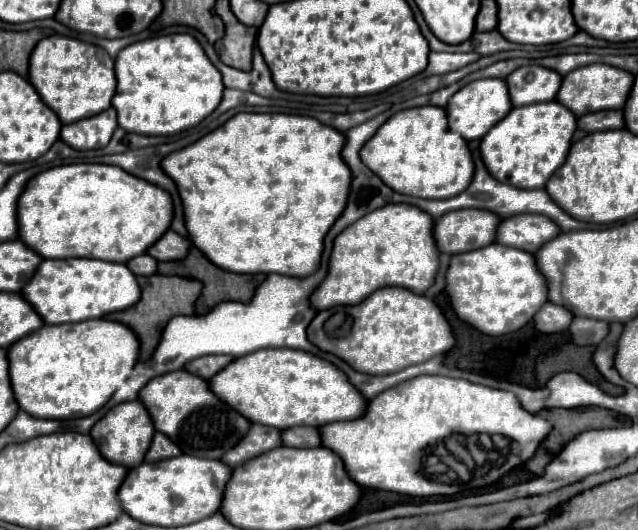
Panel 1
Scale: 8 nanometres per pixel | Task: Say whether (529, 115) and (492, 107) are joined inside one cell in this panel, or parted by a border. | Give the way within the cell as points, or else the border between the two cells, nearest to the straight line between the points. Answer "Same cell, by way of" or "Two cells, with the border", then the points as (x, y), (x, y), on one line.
Two cells, with the border (481, 141), (485, 134), (488, 134), (489, 130), (493, 129), (493, 126), (501, 122), (514, 107)

